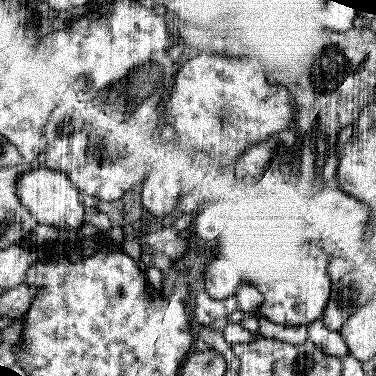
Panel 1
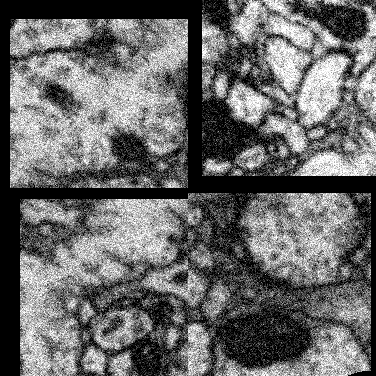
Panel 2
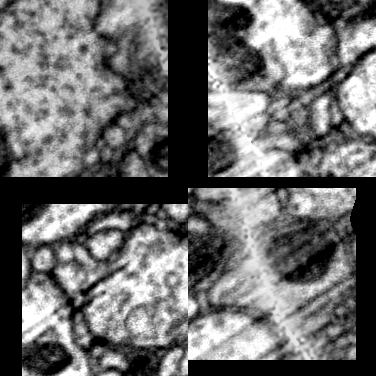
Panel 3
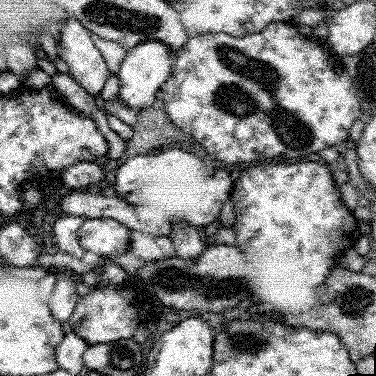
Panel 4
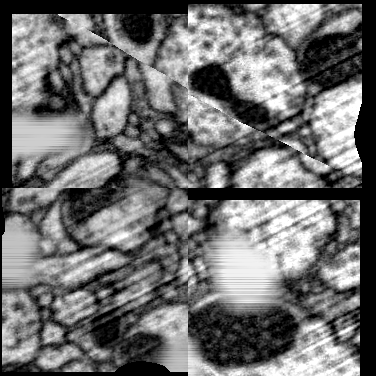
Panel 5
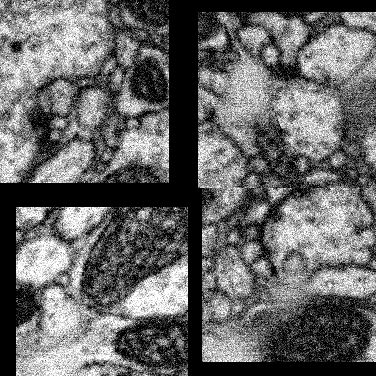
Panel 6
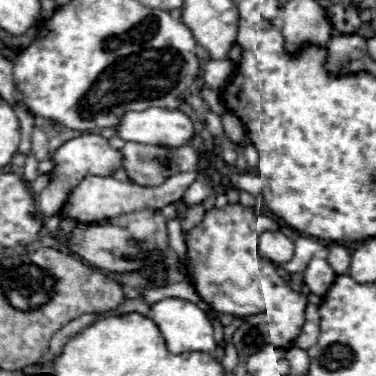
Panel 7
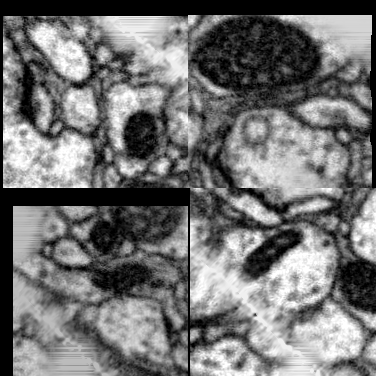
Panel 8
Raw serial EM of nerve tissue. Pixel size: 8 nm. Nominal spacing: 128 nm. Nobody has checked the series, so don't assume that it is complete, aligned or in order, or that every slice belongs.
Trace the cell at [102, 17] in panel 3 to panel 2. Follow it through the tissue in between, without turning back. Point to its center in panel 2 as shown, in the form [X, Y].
[322, 93]

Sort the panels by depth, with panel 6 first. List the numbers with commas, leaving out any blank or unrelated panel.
6, 8, 5, 2, 4, 1, 7, 3

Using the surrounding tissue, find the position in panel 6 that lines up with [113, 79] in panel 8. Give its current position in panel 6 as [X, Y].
[127, 125]

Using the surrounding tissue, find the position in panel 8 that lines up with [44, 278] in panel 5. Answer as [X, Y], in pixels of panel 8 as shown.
[50, 288]

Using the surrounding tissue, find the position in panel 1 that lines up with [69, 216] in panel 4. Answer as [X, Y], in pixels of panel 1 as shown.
[196, 305]

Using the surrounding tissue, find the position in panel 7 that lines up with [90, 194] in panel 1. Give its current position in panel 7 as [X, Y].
[204, 72]

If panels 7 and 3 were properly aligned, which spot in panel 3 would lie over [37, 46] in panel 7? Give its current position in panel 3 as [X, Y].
[318, 20]

